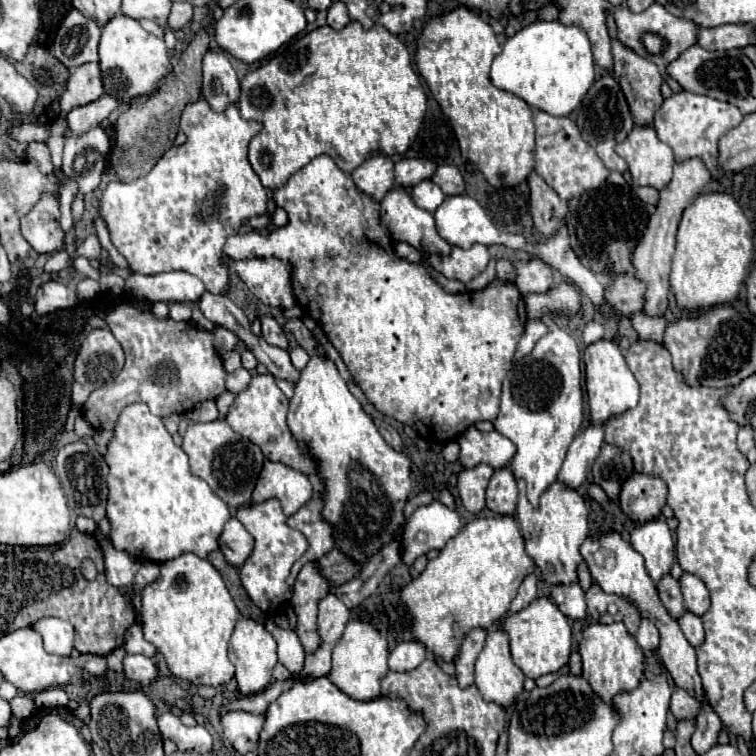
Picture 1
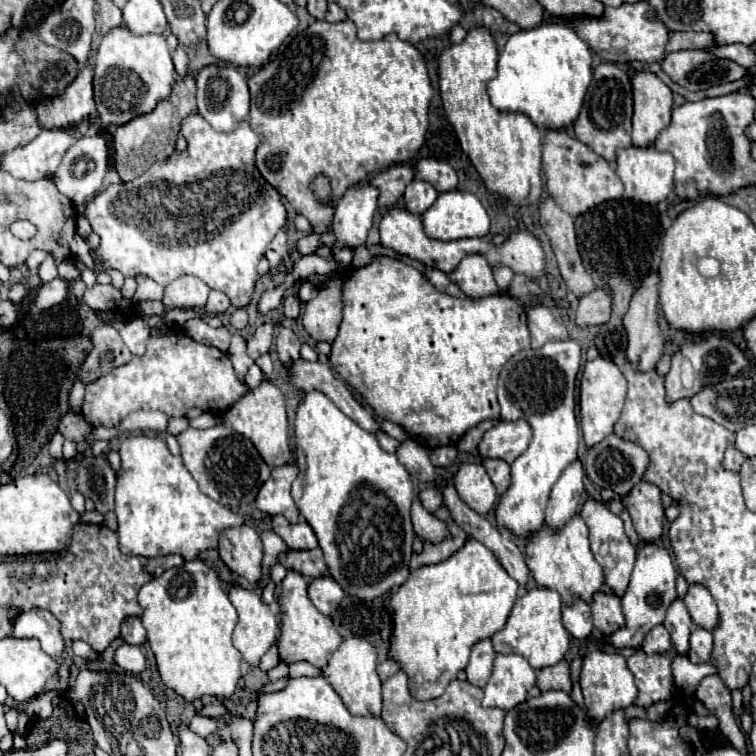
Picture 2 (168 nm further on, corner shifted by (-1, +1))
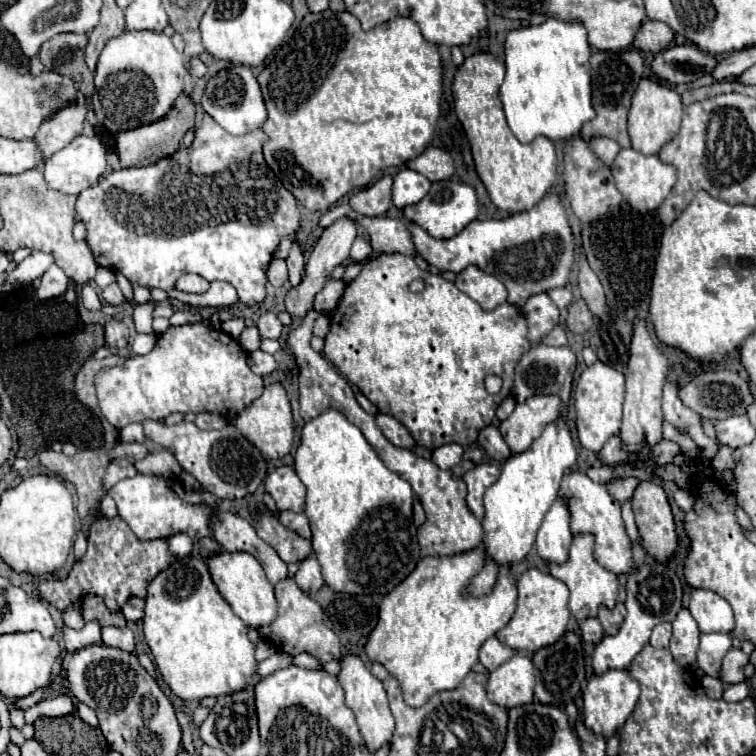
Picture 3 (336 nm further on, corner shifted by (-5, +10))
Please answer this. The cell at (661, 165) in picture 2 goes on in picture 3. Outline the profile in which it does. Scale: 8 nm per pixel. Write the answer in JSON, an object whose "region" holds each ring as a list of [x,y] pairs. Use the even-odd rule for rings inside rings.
{"region":[[[622,148],[610,168],[616,180],[616,188],[620,188],[626,202],[638,212],[656,210],[664,202],[664,198],[670,194],[678,176],[678,170],[674,166],[662,162],[658,156],[644,156],[642,152],[634,148]]]}

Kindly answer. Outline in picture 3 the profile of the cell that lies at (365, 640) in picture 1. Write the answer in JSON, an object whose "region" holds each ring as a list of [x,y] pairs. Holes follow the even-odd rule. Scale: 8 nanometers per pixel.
{"region":[[[344,656],[340,660],[340,674],[338,680],[346,692],[346,704],[348,708],[352,708],[352,712],[356,714],[356,722],[360,726],[360,732],[368,744],[368,748],[380,748],[384,746],[394,732],[394,718],[392,712],[388,708],[388,700],[386,700],[386,690],[382,686],[382,682],[370,672],[370,668],[364,664],[364,660],[360,656]]]}

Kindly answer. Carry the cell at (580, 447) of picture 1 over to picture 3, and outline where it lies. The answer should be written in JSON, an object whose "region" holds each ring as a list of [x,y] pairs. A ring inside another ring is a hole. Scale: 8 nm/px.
{"region":[[[556,498],[544,522],[538,530],[536,550],[544,562],[564,562],[568,558],[568,546],[572,542],[570,532],[570,510],[564,498]]]}

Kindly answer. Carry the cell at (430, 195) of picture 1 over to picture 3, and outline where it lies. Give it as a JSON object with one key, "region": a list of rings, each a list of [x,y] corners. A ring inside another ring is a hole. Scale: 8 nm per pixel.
{"region":[[[402,168],[394,176],[394,186],[392,186],[392,204],[398,208],[406,208],[410,204],[418,204],[430,190],[430,180],[414,172],[410,168]]]}

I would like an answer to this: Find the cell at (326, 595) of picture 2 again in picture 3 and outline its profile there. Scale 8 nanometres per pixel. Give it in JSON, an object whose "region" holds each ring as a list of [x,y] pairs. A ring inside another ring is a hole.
{"region":[[[314,556],[300,562],[300,568],[294,574],[294,578],[304,592],[318,592],[326,584],[324,576],[322,576],[322,568]]]}

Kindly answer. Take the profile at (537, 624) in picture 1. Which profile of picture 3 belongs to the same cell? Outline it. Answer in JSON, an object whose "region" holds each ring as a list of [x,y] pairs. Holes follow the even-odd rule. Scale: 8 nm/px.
{"region":[[[530,568],[518,578],[518,606],[512,616],[512,620],[498,630],[498,640],[518,652],[534,654],[540,648],[552,646],[556,640],[560,640],[570,622],[570,610],[568,610],[568,588],[564,582],[556,580],[544,570]]]}

